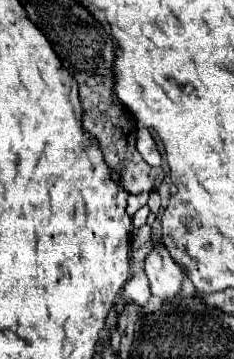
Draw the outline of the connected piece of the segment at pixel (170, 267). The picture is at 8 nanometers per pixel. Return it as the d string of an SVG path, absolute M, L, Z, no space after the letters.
M155 244L151 254L145 260L145 272L149 276L149 288L151 294L163 300L175 298L181 292L183 284L183 268L167 254L167 248L163 244Z

